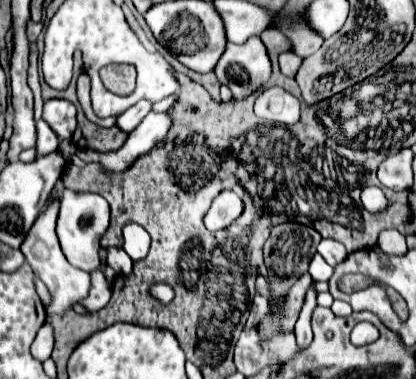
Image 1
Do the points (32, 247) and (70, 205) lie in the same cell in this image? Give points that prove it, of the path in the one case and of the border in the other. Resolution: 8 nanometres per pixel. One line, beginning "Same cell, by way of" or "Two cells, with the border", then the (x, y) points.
Two cells, with the border (57, 203), (59, 213), (57, 214), (57, 220), (55, 220), (55, 232), (60, 242), (62, 253), (64, 253), (70, 265), (83, 270)

